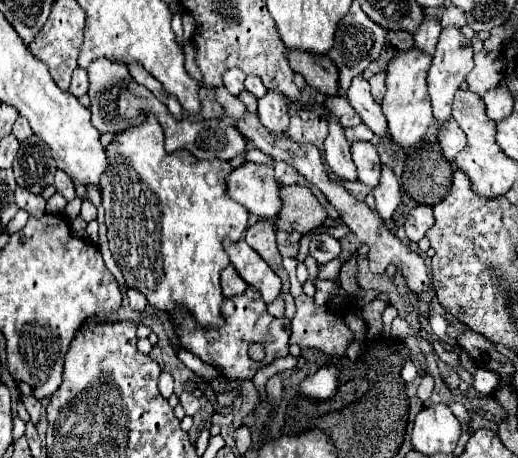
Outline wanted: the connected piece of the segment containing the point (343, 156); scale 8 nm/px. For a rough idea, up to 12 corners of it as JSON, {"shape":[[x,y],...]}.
{"shape":[[328,116],[326,162],[340,180],[354,182],[356,166],[344,128]]}

